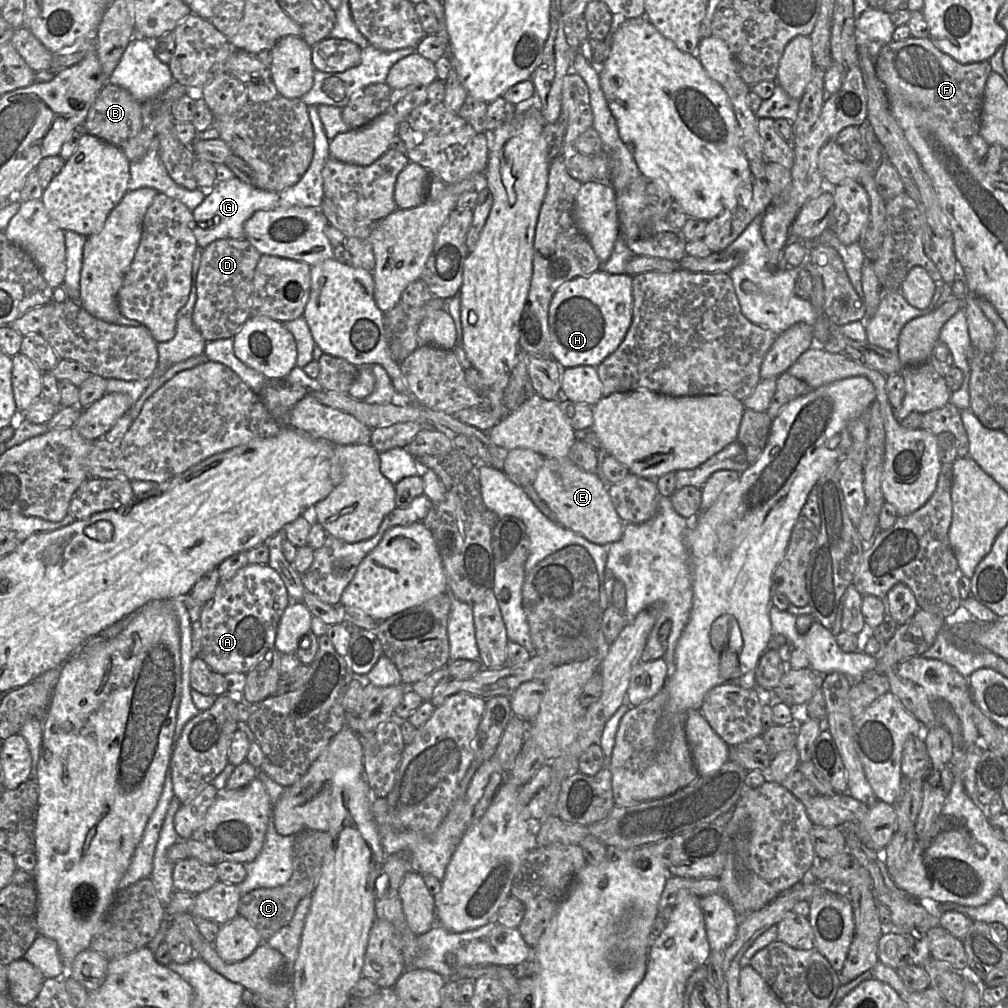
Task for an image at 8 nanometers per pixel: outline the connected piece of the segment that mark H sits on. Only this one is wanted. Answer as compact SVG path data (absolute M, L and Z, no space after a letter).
M598 270L562 284L549 306L548 323L553 358L563 367L598 366L624 340L632 323L632 277Z

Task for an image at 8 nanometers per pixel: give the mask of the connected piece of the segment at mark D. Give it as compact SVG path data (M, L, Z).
M217 239L203 249L196 276L197 299L192 319L207 342L233 338L249 319L249 296L260 255L246 239Z

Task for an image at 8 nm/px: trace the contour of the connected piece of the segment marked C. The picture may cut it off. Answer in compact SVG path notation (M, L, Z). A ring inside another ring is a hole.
M302 831L295 835L291 878L276 888L258 888L242 895L238 914L246 918L266 942L293 918L298 903L307 896L312 896L319 883L325 854L331 844L331 836L324 831Z

